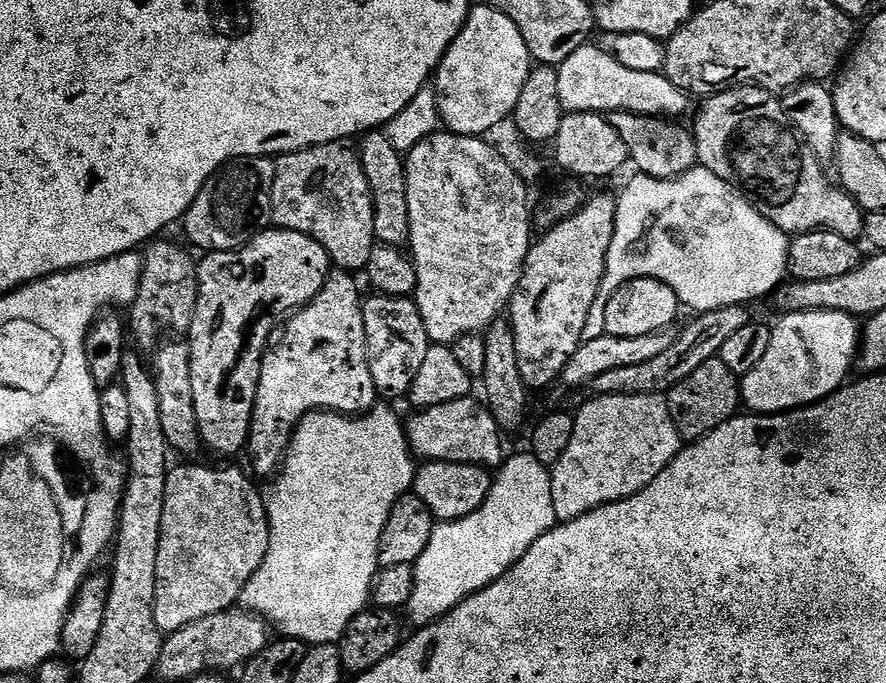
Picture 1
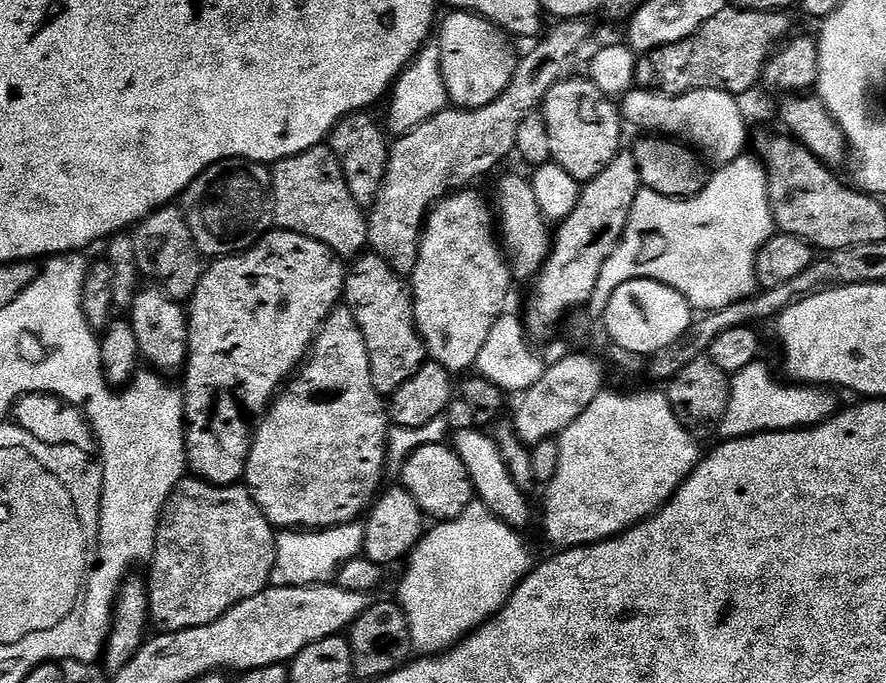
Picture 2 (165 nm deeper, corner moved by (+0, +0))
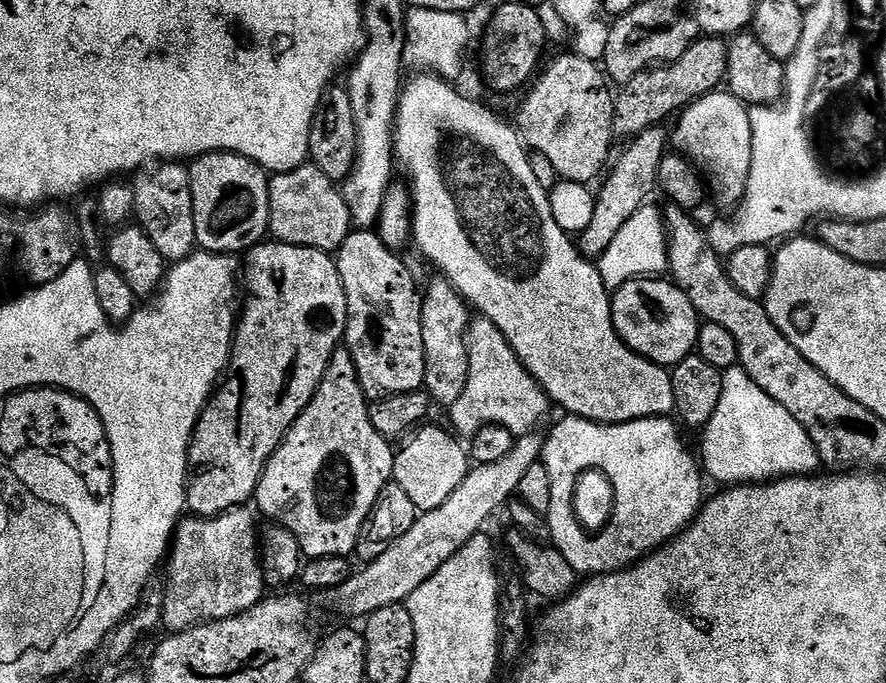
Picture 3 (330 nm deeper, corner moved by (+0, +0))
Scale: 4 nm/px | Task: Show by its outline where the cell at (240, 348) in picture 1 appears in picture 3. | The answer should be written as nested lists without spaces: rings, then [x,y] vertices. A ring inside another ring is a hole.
[[[261,242],[249,248],[242,260],[242,288],[248,291],[248,297],[243,297],[242,307],[238,312],[236,335],[232,338],[232,357],[228,360],[226,375],[221,379],[213,392],[208,404],[196,423],[192,432],[192,443],[188,446],[188,502],[187,511],[193,517],[220,516],[232,508],[243,508],[256,495],[256,487],[264,473],[264,463],[272,457],[274,450],[284,440],[284,435],[292,429],[294,422],[306,410],[306,406],[314,398],[326,370],[330,366],[330,358],[341,347],[348,331],[348,303],[346,290],[342,286],[342,278],[338,274],[335,259],[329,253],[302,246],[290,246],[279,242]]]

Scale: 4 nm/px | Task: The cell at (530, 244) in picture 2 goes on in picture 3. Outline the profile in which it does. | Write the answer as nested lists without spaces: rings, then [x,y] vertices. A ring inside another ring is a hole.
[[[416,74],[413,80],[403,85],[399,101],[396,105],[396,127],[394,129],[394,156],[402,167],[408,171],[407,183],[412,193],[412,240],[421,257],[433,269],[437,268],[439,275],[451,282],[456,287],[456,293],[479,315],[485,316],[510,342],[514,354],[518,354],[520,361],[526,366],[529,374],[544,388],[549,401],[560,408],[565,408],[565,413],[581,416],[592,420],[595,424],[621,424],[631,420],[641,420],[651,416],[671,417],[674,412],[674,386],[672,385],[672,373],[667,367],[659,364],[651,364],[644,356],[629,350],[622,342],[622,338],[616,332],[612,321],[612,296],[610,289],[602,282],[602,274],[599,267],[589,257],[583,255],[577,241],[569,233],[554,222],[554,214],[550,210],[548,192],[538,186],[538,178],[530,171],[529,149],[520,138],[520,133],[512,128],[504,120],[499,120],[490,109],[468,96],[463,96],[455,87],[455,83],[449,82],[443,76],[435,74]]]

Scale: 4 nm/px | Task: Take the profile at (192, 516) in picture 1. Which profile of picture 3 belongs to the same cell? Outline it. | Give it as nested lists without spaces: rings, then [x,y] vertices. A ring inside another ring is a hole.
[[[247,507],[232,508],[220,516],[184,518],[176,525],[166,556],[168,581],[162,587],[164,604],[160,608],[163,627],[169,633],[184,632],[195,624],[206,624],[210,620],[225,620],[242,614],[260,603],[266,596],[264,571],[260,565],[257,517],[248,513]]]

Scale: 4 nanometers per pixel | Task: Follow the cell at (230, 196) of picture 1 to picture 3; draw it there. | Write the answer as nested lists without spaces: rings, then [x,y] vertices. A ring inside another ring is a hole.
[[[208,152],[205,156],[195,157],[188,168],[188,181],[190,182],[190,194],[194,202],[194,230],[196,231],[197,245],[205,252],[217,254],[244,254],[249,248],[261,243],[269,235],[268,219],[270,218],[270,190],[268,182],[270,176],[263,168],[258,167],[253,160],[247,160],[244,156],[239,156],[233,152]]]

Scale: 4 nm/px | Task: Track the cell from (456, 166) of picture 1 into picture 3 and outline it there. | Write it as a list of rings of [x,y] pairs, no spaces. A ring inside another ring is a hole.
[[[443,278],[429,279],[423,289],[422,299],[424,302],[422,342],[426,354],[423,391],[428,393],[433,405],[451,406],[454,402],[458,402],[458,398],[462,398],[462,390],[466,390],[466,378],[470,370],[468,361],[470,305],[456,293],[456,287]]]

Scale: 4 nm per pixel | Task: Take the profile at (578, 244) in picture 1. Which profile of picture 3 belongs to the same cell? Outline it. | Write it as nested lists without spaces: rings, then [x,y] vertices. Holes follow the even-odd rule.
[[[657,126],[646,130],[642,134],[631,137],[627,141],[628,149],[621,154],[611,165],[610,171],[603,177],[604,185],[600,192],[595,193],[596,205],[594,206],[594,218],[590,218],[590,226],[586,226],[584,232],[579,233],[578,247],[583,255],[589,258],[599,258],[608,249],[610,242],[614,242],[614,234],[634,218],[639,208],[645,207],[648,195],[658,188],[658,170],[662,158],[666,155],[666,145],[670,136],[663,127]]]

